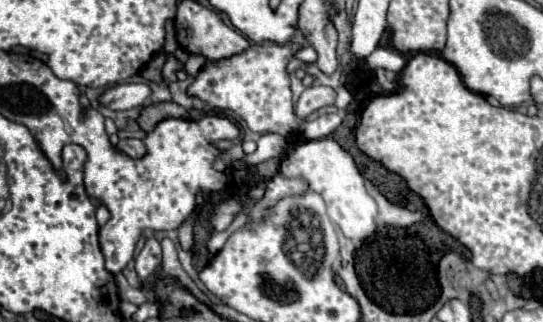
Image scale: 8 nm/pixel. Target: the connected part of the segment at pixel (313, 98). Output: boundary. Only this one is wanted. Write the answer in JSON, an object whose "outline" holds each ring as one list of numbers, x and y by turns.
{"outline":[[312,85,304,89,296,103,296,115,298,119,306,119,312,111,322,109,326,105,334,105,336,101,336,91,332,87,322,87,322,85]]}

